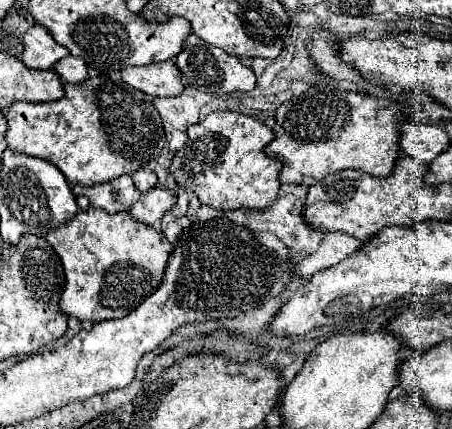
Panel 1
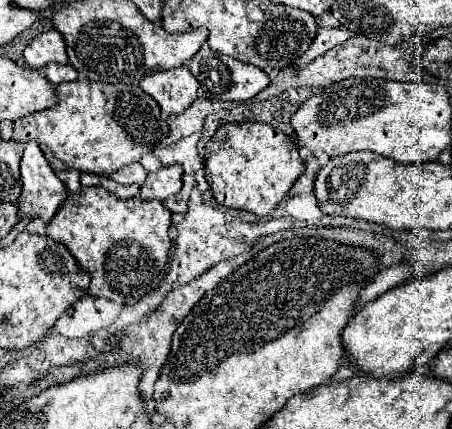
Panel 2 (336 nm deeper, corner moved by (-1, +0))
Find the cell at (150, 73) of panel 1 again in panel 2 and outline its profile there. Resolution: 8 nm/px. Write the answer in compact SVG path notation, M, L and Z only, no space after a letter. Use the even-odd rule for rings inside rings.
M186 65L168 71L156 71L140 81L144 93L156 99L164 113L182 113L196 101L198 81Z

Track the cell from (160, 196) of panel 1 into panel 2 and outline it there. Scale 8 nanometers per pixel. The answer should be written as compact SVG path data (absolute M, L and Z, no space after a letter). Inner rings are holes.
M180 165L160 167L158 171L150 173L146 183L140 187L140 199L142 201L150 201L150 199L164 201L176 195L180 189L182 189L182 167Z

